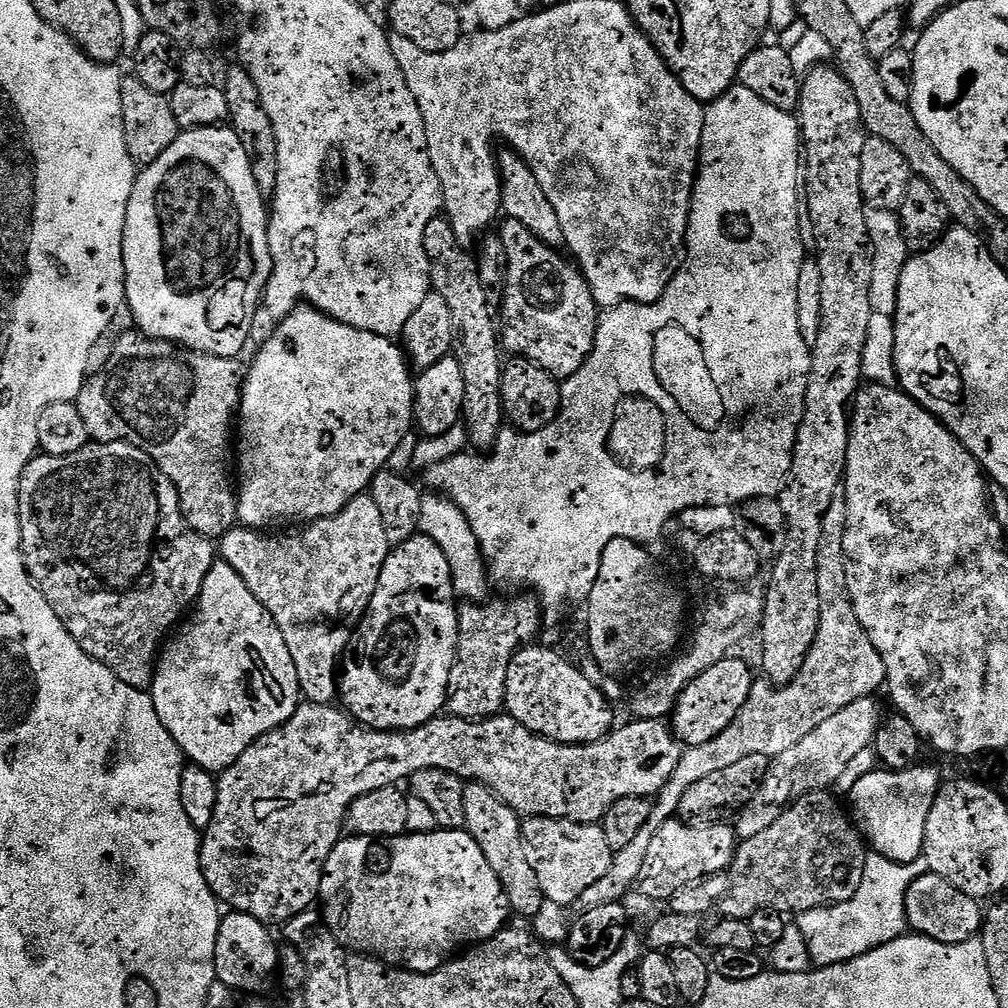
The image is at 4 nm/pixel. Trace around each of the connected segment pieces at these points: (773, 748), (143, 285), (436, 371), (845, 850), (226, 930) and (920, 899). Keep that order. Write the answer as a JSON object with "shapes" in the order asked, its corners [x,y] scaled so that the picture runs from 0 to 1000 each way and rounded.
{"shapes":[[[[830,494],[823,502],[819,514],[815,514],[815,534],[812,534],[812,593],[813,594],[813,620],[808,633],[808,641],[804,641],[804,649],[796,657],[796,665],[786,674],[785,679],[769,680],[761,673],[749,676],[744,685],[744,692],[729,709],[728,715],[720,724],[716,724],[711,732],[694,740],[685,740],[674,753],[673,763],[665,768],[665,776],[657,780],[657,784],[649,791],[645,815],[637,819],[635,826],[629,830],[625,839],[614,842],[608,848],[605,863],[597,870],[597,875],[589,875],[582,881],[570,896],[572,902],[578,903],[589,899],[613,897],[623,884],[632,880],[637,863],[637,855],[641,855],[641,843],[645,843],[645,835],[649,827],[658,817],[662,817],[675,805],[677,788],[681,788],[685,780],[711,764],[723,761],[734,753],[745,748],[756,748],[763,754],[784,744],[794,733],[812,719],[819,716],[826,708],[831,708],[837,700],[851,696],[851,692],[869,690],[879,679],[879,661],[875,657],[875,649],[867,645],[867,637],[859,629],[859,625],[851,617],[847,609],[845,594],[841,588],[839,577],[839,550],[837,549],[837,523],[839,522],[839,498]]],[[[211,125],[209,127],[188,127],[180,130],[176,137],[166,149],[161,152],[161,157],[157,157],[147,167],[142,168],[135,176],[135,183],[129,192],[129,200],[125,204],[125,224],[123,225],[123,293],[125,295],[126,309],[131,309],[131,313],[135,316],[134,324],[145,333],[151,333],[155,337],[170,337],[171,340],[188,345],[192,349],[207,349],[213,353],[237,354],[241,345],[247,344],[246,332],[248,331],[248,319],[252,319],[252,312],[260,304],[260,295],[266,277],[270,275],[270,253],[268,252],[268,240],[266,239],[266,216],[268,210],[264,205],[264,196],[256,188],[256,181],[252,181],[252,169],[248,169],[248,157],[244,157],[244,149],[236,137],[236,133],[229,125]]],[[[309,304],[293,306],[288,313],[277,318],[268,331],[267,337],[260,344],[253,346],[254,354],[250,362],[245,362],[244,372],[238,387],[238,403],[236,406],[236,456],[238,452],[238,472],[236,468],[236,491],[234,493],[234,511],[237,519],[243,524],[266,526],[270,516],[298,516],[309,518],[330,512],[340,506],[353,492],[362,491],[368,485],[369,475],[385,463],[387,450],[395,446],[395,442],[406,436],[405,428],[409,425],[409,408],[413,405],[413,421],[422,434],[440,431],[452,421],[457,420],[460,412],[460,396],[462,395],[462,374],[458,371],[458,363],[451,352],[438,355],[438,359],[431,359],[431,363],[420,366],[413,377],[413,393],[409,390],[409,373],[407,358],[398,342],[392,336],[376,333],[363,327],[355,327],[351,323],[343,323],[330,313],[324,313],[316,307]]],[[[814,784],[792,792],[768,819],[760,819],[756,827],[733,834],[724,858],[726,882],[712,898],[715,910],[742,913],[753,901],[793,907],[839,895],[851,887],[863,845],[846,811],[825,788]]],[[[227,904],[214,922],[214,970],[226,980],[247,986],[257,985],[258,979],[276,964],[276,937],[270,934],[267,918],[239,905]]],[[[921,863],[901,881],[901,920],[906,926],[921,929],[933,936],[948,937],[966,933],[971,930],[976,916],[977,902],[972,901],[972,897],[969,890],[960,889],[938,871]]]]}

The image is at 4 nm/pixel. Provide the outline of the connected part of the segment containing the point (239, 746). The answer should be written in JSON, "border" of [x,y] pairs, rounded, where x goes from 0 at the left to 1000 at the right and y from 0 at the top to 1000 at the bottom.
{"border":[[[211,560],[204,577],[200,577],[189,611],[190,619],[180,618],[174,630],[162,640],[151,668],[149,689],[161,720],[169,724],[184,751],[197,762],[217,768],[232,760],[260,728],[280,720],[292,709],[300,697],[296,665],[292,665],[292,653],[288,653],[288,645],[284,645],[284,637],[270,610],[248,589],[248,581],[240,577],[232,562]]]}

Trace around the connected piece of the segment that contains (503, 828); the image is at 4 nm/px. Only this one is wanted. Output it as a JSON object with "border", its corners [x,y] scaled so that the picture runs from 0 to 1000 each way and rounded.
{"border":[[[471,776],[460,779],[460,803],[460,821],[470,831],[470,835],[474,835],[478,847],[482,847],[482,855],[486,855],[490,867],[494,867],[504,888],[507,904],[522,911],[530,910],[541,891],[538,879],[534,879],[534,867],[530,867],[530,859],[526,859],[526,851],[522,851],[517,811],[512,809],[509,802],[503,802],[488,783]]]}

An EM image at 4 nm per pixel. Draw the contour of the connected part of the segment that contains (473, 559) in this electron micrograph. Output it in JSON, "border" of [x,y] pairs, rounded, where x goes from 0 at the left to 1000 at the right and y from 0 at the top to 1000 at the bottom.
{"border":[[[426,488],[420,491],[419,505],[416,510],[415,526],[418,531],[434,538],[446,558],[448,579],[455,592],[467,598],[481,598],[486,592],[487,571],[484,570],[483,556],[477,548],[477,540],[465,515],[457,504],[439,489]]]}

